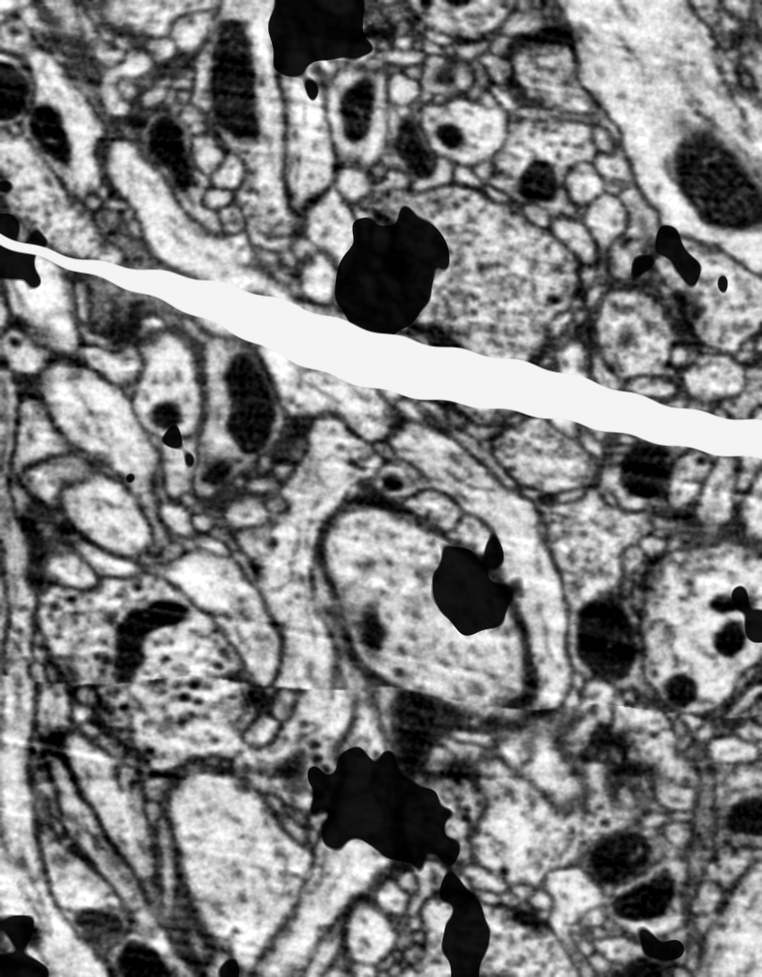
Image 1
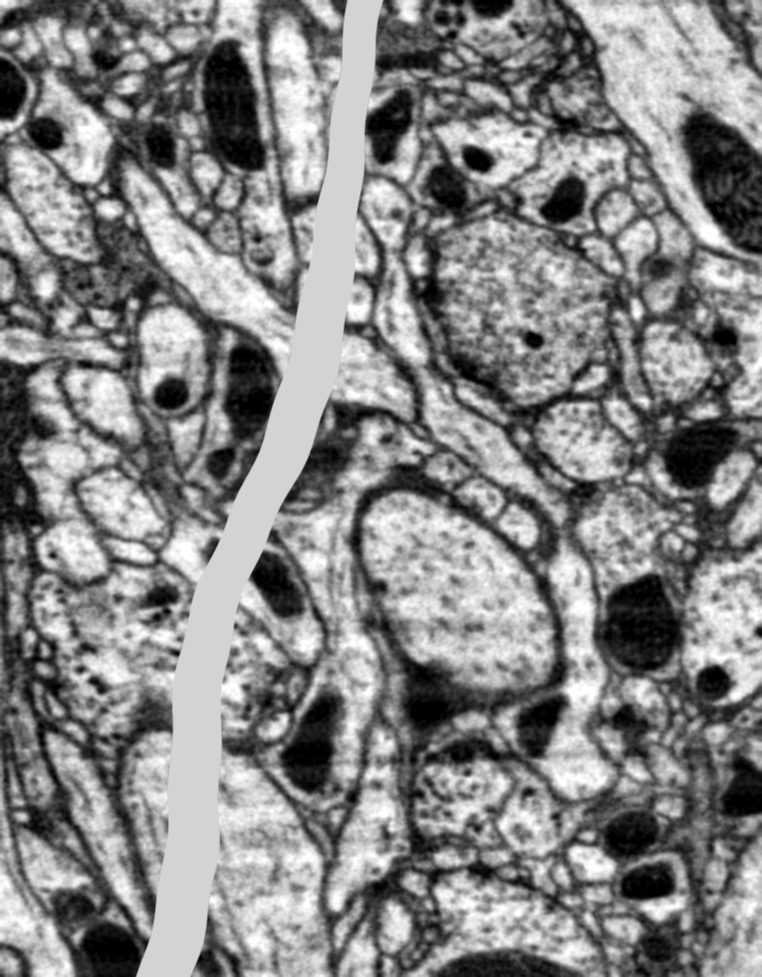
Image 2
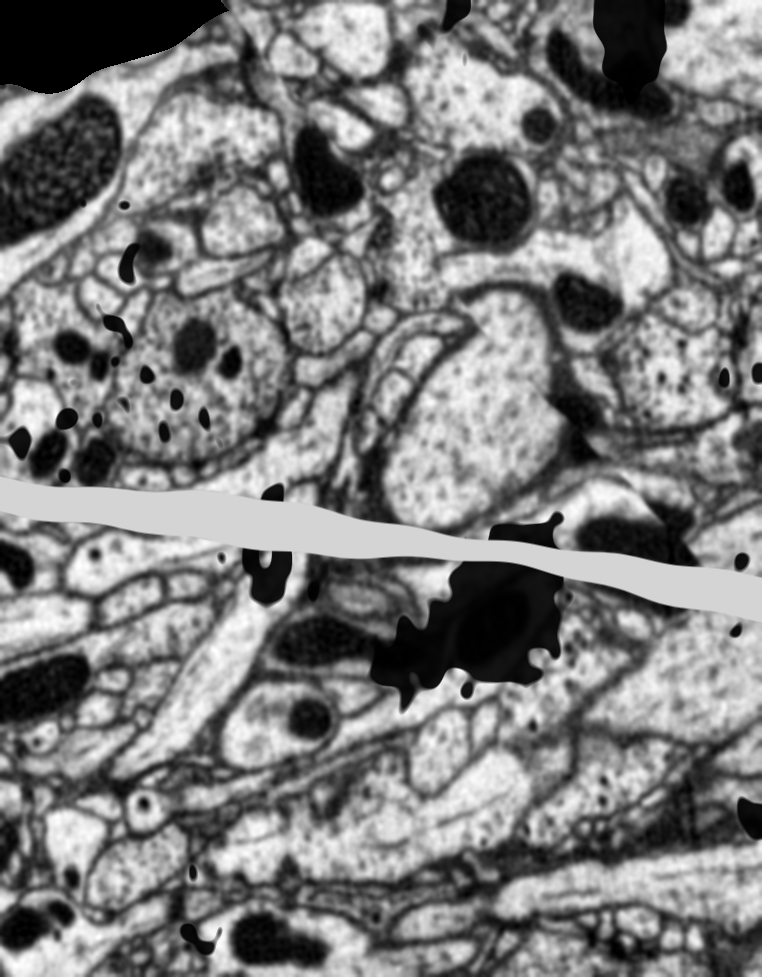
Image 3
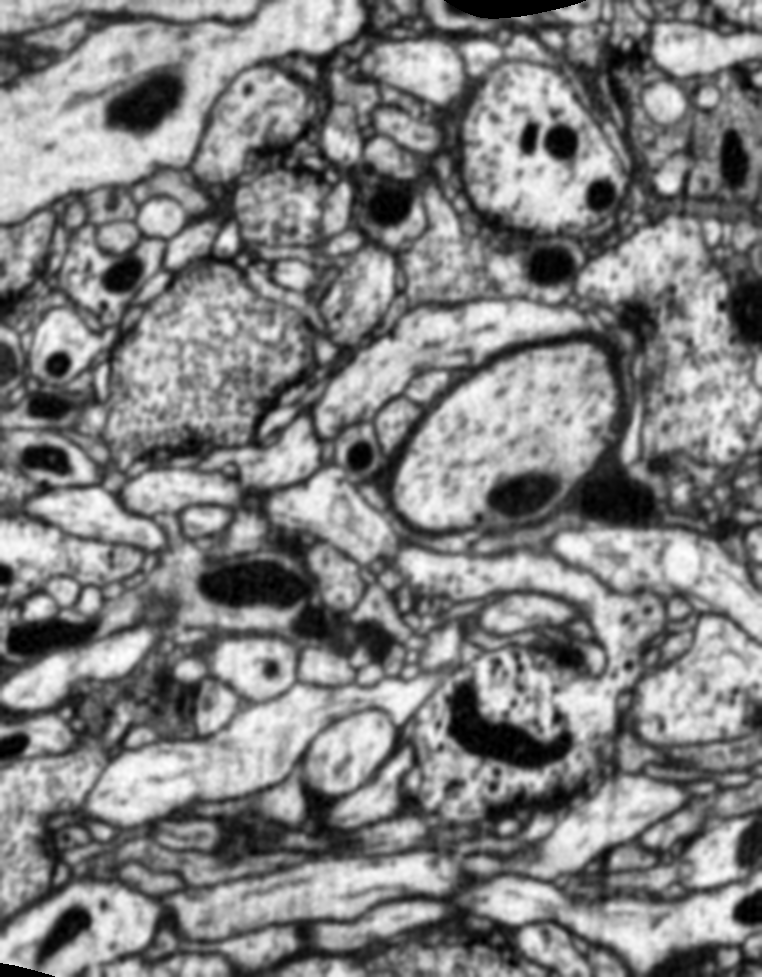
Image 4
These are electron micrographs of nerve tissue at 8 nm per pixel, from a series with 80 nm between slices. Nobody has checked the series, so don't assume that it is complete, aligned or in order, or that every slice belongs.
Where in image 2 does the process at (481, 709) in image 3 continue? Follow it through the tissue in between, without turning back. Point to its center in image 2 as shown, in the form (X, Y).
(136, 552)

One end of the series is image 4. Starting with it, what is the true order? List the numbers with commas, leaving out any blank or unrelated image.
4, 1, 2, 3

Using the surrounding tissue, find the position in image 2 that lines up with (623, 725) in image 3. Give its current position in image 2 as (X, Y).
(133, 696)

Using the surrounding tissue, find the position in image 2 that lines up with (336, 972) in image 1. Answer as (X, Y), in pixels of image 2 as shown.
(353, 960)

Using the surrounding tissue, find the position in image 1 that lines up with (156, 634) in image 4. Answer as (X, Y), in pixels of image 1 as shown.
(194, 269)

